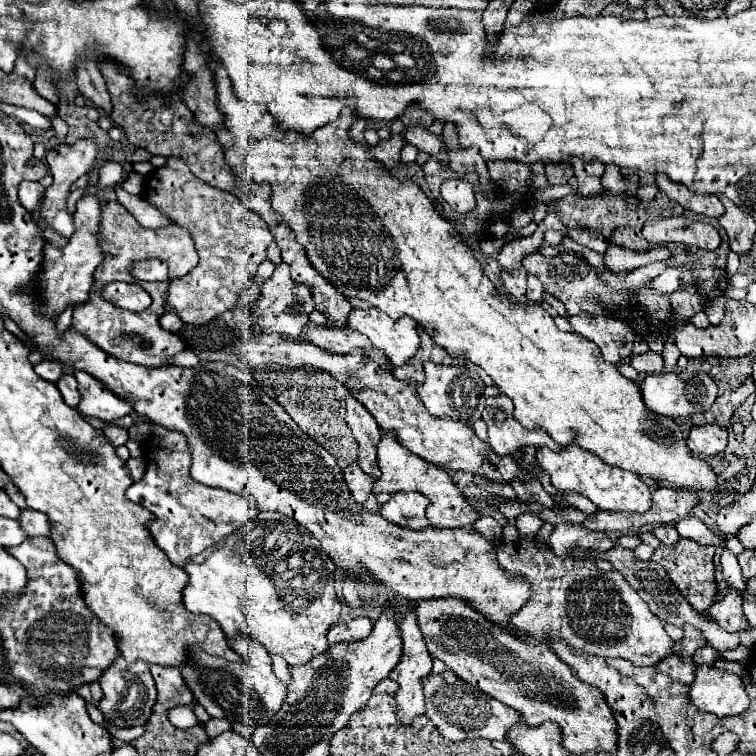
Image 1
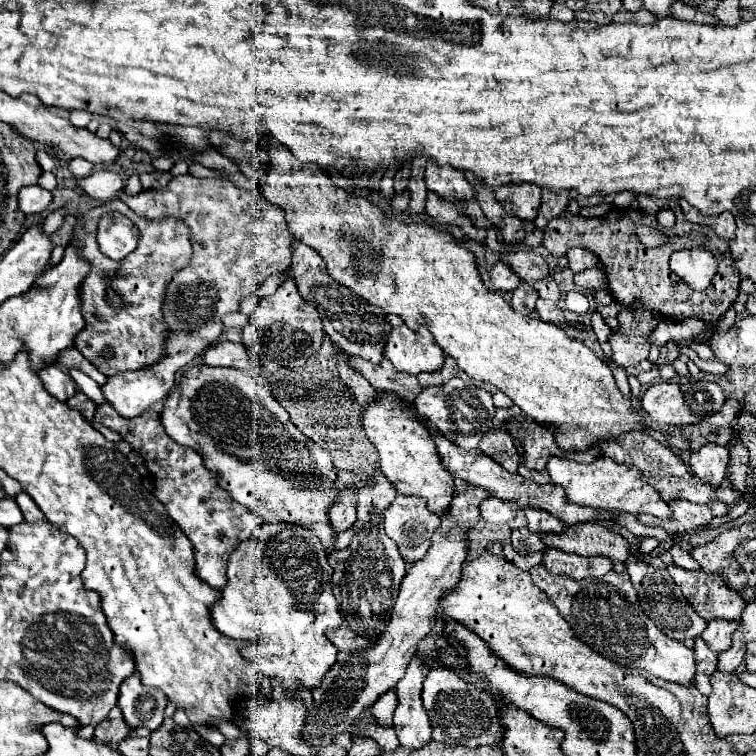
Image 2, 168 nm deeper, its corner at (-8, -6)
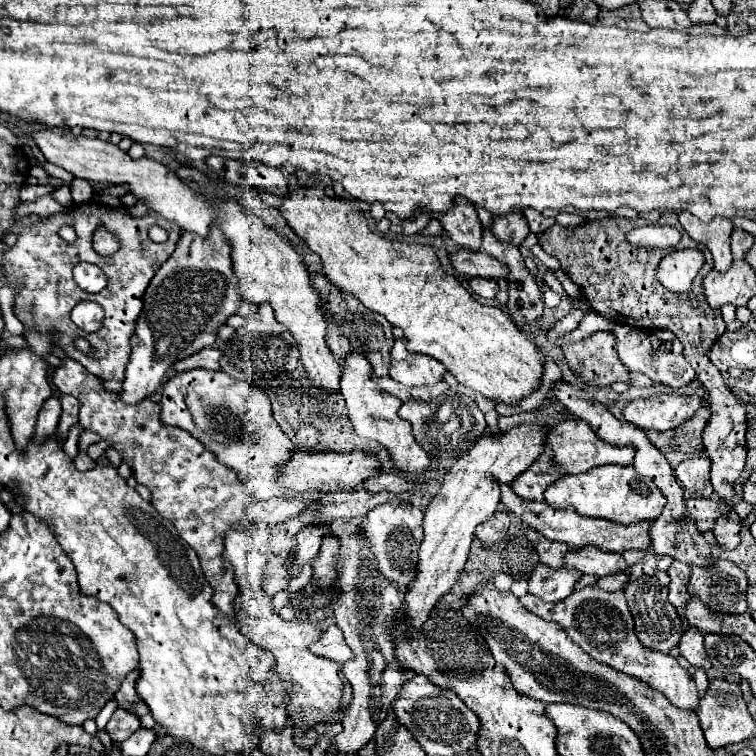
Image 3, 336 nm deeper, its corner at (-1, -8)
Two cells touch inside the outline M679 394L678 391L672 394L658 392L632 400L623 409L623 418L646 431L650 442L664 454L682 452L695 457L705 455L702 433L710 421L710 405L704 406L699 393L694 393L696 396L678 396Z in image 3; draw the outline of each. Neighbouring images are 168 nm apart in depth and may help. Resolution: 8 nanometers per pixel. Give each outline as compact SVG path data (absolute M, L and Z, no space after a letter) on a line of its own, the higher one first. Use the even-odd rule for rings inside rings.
M678 391L672 394L658 392L632 400L623 409L623 418L644 431L673 430L693 418L694 413L704 407L701 394L678 396L679 394Z
M710 405L698 409L694 417L683 422L673 430L657 431L647 430L646 434L650 442L659 448L664 454L667 452L682 452L695 457L705 455L702 433L710 421Z

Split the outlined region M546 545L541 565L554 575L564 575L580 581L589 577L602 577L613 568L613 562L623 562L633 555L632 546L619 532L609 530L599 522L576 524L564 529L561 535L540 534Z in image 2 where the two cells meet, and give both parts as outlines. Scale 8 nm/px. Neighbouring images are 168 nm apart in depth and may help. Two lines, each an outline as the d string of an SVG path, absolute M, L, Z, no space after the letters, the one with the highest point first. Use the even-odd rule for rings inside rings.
M595 521L570 526L570 528L564 529L561 535L540 534L540 537L546 545L546 549L556 548L556 550L562 550L562 552L568 552L568 554L581 556L607 556L612 562L626 563L626 560L634 554L631 544L619 532L609 530L603 524Z
M556 548L546 549L540 564L554 575L568 576L575 581L605 576L614 565L607 556L568 554L568 552L562 552Z

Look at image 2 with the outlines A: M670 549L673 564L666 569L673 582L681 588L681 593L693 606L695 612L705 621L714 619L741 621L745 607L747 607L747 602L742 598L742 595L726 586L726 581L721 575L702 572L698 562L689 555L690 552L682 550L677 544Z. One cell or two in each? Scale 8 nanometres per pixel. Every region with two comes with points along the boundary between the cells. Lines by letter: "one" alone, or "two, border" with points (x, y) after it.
A: two, border (673, 564), (684, 569), (700, 569)

